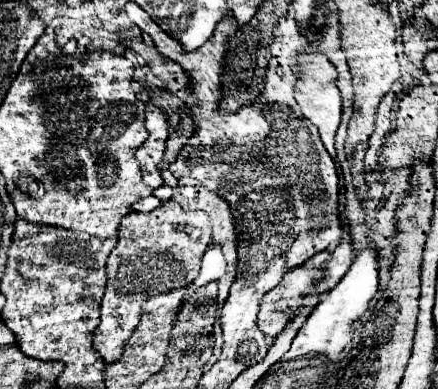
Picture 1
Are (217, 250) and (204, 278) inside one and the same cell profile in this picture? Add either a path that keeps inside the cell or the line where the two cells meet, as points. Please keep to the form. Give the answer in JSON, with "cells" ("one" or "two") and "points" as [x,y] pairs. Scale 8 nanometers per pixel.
{"cells":"one","points":[[213,264]]}

